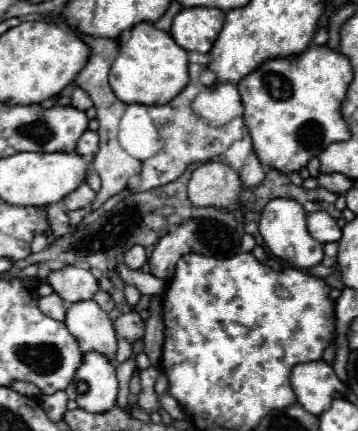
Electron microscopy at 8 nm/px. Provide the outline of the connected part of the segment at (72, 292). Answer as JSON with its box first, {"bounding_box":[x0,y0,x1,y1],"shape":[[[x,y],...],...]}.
{"bounding_box":[49,267,99,303],"shape":[[[65,267],[49,275],[49,285],[67,303],[89,301],[99,291],[97,277],[83,267]]]}

